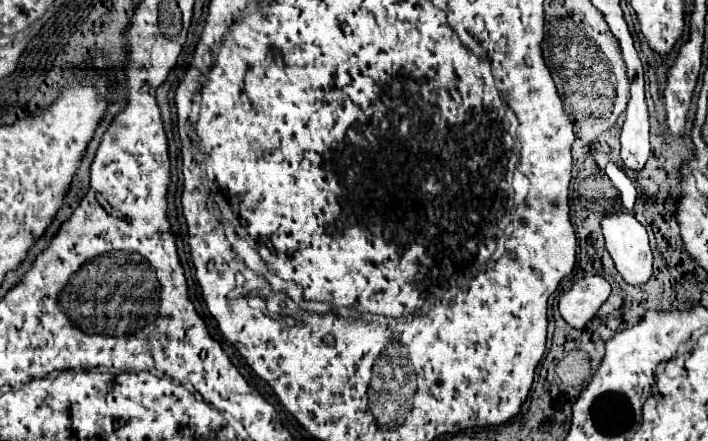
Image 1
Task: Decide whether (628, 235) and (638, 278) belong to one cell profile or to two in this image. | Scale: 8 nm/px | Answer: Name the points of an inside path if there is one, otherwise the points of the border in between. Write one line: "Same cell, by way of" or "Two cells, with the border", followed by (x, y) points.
Same cell, by way of (631, 257)

